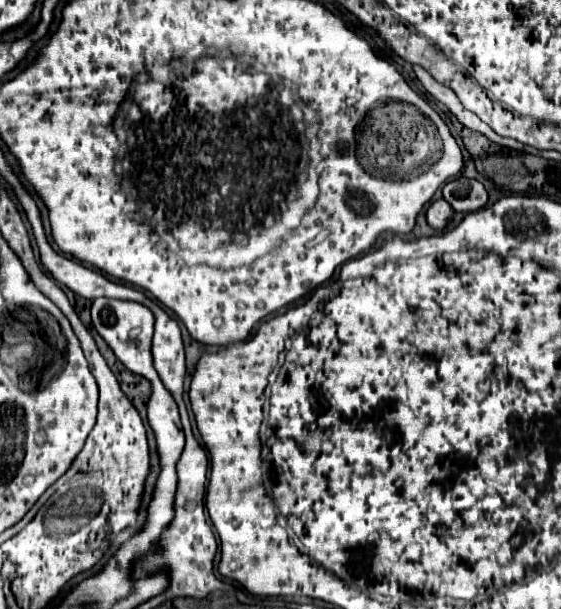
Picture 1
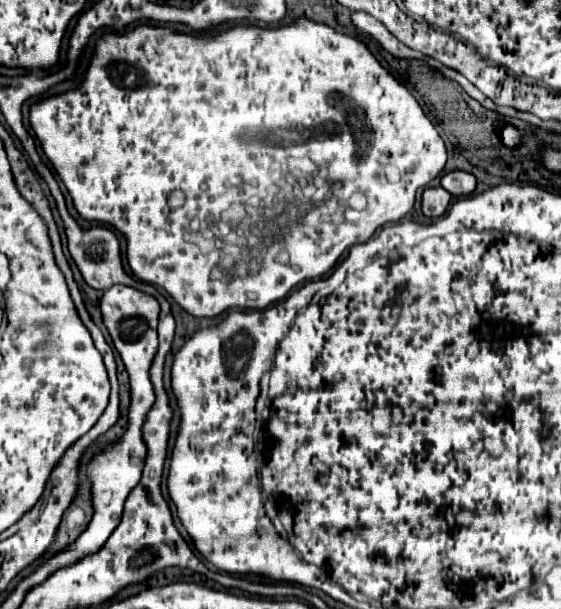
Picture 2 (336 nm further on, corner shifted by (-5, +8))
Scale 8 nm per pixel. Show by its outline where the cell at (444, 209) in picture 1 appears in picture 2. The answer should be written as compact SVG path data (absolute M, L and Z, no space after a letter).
M442 187L424 189L424 193L422 193L422 213L426 217L440 217L440 215L444 215L444 211L448 209L450 197L452 195L448 191L444 191Z

